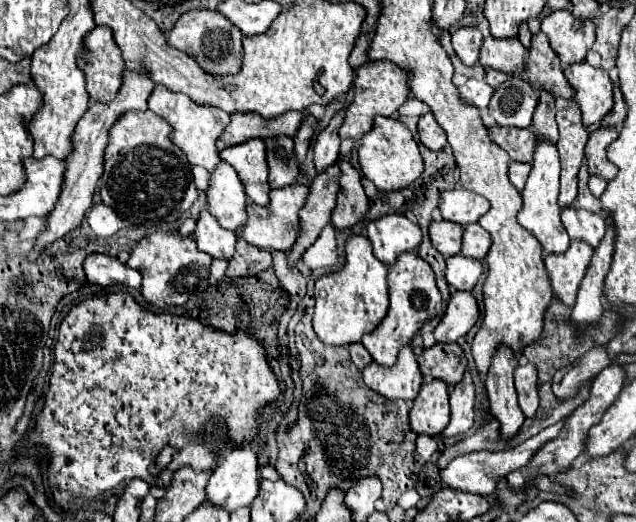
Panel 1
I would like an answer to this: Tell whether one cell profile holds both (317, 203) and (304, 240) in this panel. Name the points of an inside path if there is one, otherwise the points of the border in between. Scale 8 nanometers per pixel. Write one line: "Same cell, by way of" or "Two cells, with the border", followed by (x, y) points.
Same cell, by way of (311, 220)

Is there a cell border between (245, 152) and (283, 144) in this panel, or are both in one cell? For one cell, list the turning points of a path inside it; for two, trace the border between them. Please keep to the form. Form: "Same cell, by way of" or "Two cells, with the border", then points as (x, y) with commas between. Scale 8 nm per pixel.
Two cells, with the border (263, 140), (266, 146), (266, 159), (269, 167), (268, 183), (270, 184), (271, 190)

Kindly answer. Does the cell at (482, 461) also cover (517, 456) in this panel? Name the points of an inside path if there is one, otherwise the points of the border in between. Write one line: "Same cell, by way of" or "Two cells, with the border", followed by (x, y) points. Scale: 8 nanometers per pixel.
Same cell, by way of (499, 459)

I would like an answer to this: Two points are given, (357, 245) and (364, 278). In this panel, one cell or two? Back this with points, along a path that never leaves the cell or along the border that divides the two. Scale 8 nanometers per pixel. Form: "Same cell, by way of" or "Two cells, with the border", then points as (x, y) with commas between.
Same cell, by way of (362, 280)

